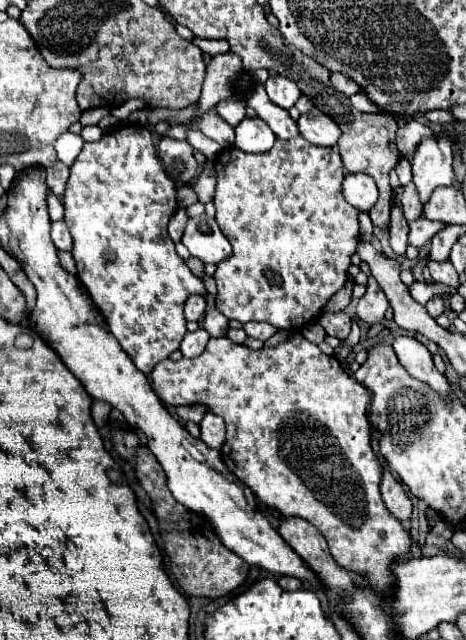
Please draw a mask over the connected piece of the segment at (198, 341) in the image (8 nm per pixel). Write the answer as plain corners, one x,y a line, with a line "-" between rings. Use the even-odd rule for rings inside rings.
199,328
199,330
195,330
195,332
187,332
185,338
183,338
183,342
181,342
181,348
179,348
179,350
183,352
185,358
197,358
197,356
205,350
209,338
211,338
211,336
209,336
207,330
203,330
203,328

